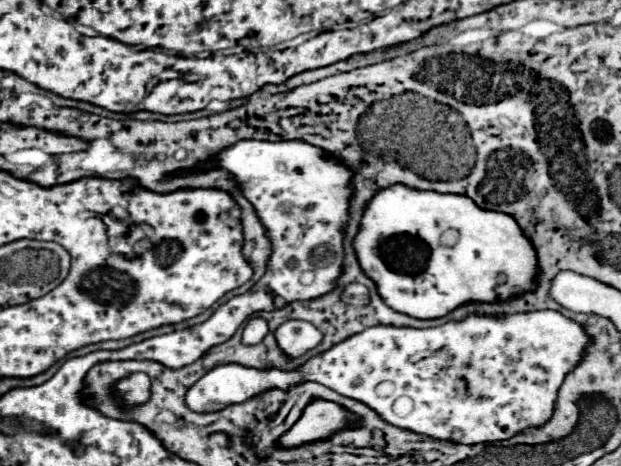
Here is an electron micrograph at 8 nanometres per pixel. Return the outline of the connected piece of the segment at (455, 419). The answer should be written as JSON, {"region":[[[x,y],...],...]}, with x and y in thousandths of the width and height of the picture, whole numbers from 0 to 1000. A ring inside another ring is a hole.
{"region":[[[895,665],[824,674],[802,687],[754,678],[744,691],[686,708],[599,700],[473,798],[406,794],[383,781],[351,785],[303,837],[300,871],[322,888],[348,884],[432,833],[461,837],[486,815],[509,815],[593,867],[641,918],[702,944],[728,944],[728,931],[741,923],[741,953],[792,953],[831,936],[844,918],[876,914],[889,897],[902,824],[934,781],[940,747],[947,747],[940,700]],[[615,820],[625,820],[628,833],[618,850],[609,845]],[[644,850],[654,850],[657,867],[634,871]]]}

